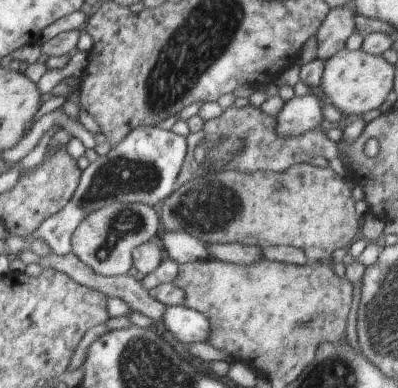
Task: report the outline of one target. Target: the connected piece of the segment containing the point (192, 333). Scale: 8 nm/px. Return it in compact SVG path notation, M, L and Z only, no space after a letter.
M186 305L166 306L159 327L181 346L209 342L210 323L206 315Z

